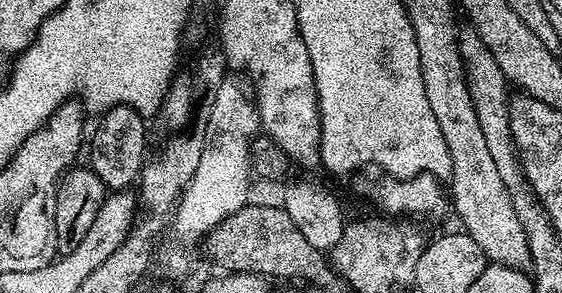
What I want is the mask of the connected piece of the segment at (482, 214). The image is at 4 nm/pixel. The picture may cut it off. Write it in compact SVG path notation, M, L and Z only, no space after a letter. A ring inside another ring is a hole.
M451 34L451 44L420 44L415 49L415 58L421 66L427 100L439 122L439 130L447 142L449 157L453 163L451 208L457 211L457 216L461 219L460 227L468 232L471 238L475 238L475 242L479 242L479 250L483 250L486 261L510 264L512 268L522 270L528 269L530 257L527 234L516 217L512 195L508 193L503 179L499 178L494 159L487 150L486 139L483 138L465 81L457 37Z

